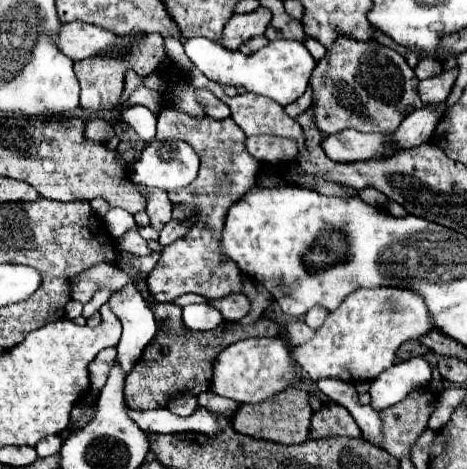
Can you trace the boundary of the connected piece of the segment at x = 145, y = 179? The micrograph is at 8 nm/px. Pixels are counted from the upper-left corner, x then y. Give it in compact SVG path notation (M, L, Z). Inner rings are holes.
M151 141L139 155L139 159L131 167L131 181L145 185L145 187L157 187L163 191L179 189L189 185L199 171L199 157L193 151L191 145L185 141Z

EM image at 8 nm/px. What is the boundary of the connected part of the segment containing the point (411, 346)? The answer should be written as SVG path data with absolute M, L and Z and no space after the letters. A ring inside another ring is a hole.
M405 341L403 347L397 351L397 359L411 359L415 355L427 355L429 349L425 349L419 341Z

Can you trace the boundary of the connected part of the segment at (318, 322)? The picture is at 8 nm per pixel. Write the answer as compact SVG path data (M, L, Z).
M313 307L309 313L305 313L305 323L311 327L311 329L319 329L325 321L329 313L323 309L323 307Z

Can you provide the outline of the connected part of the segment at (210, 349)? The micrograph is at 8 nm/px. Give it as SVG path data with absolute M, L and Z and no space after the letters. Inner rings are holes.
M261 317L251 325L235 325L235 323L221 323L213 331L189 331L187 335L175 335L159 331L153 341L145 347L143 359L135 363L133 371L127 375L125 381L125 403L131 409L159 409L167 407L173 397L179 395L193 395L209 391L209 379L213 375L213 359L231 343L249 339L249 337L277 337L281 333L281 325L273 319Z

